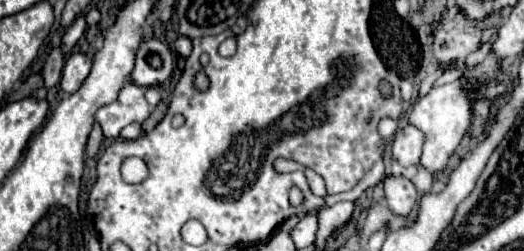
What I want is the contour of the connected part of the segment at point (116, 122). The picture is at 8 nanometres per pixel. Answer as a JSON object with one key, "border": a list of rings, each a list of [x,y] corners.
{"border":[[[125,82],[119,90],[119,98],[97,110],[95,120],[101,124],[107,138],[117,138],[121,128],[131,122],[143,122],[149,118],[149,104],[145,100],[145,90],[133,82]]]}

